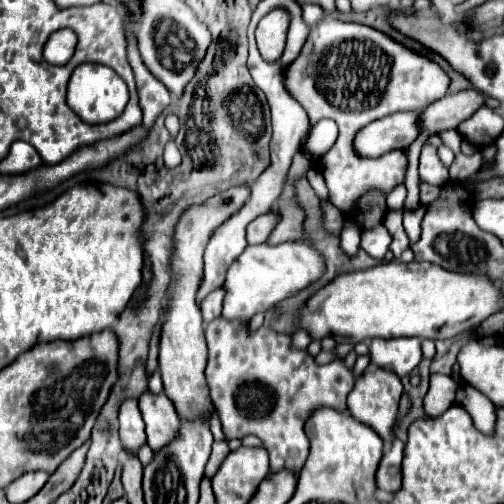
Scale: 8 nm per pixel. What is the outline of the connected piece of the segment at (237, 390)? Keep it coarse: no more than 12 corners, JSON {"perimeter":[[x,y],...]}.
{"perimeter":[[215,318],[205,378],[227,440],[299,474],[319,406],[353,374],[289,334]]}

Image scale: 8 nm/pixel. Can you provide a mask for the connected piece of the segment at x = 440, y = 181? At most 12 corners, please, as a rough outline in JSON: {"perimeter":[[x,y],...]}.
{"perimeter":[[423,146],[421,180],[443,186],[449,172],[437,158],[435,146]]}

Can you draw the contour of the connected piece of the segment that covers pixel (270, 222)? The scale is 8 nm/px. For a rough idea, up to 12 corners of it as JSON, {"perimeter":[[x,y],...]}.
{"perimeter":[[263,214],[247,226],[247,244],[263,244],[277,214]]}

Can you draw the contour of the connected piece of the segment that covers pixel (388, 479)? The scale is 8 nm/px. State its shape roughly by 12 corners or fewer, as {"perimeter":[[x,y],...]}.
{"perimeter":[[395,438],[377,468],[377,488],[397,492],[405,444]]}

